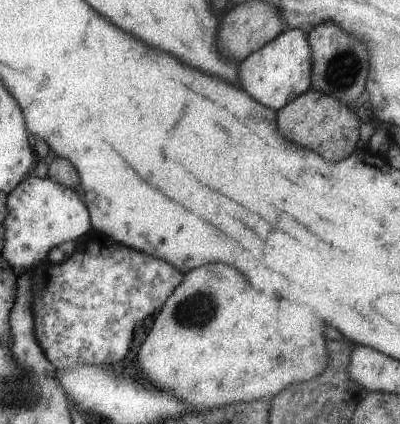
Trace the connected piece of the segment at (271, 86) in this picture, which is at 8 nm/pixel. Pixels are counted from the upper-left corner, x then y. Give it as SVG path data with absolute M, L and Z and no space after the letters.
M284 29L272 41L247 54L240 62L238 79L254 101L270 109L280 109L310 88L311 51L304 34L300 29Z

